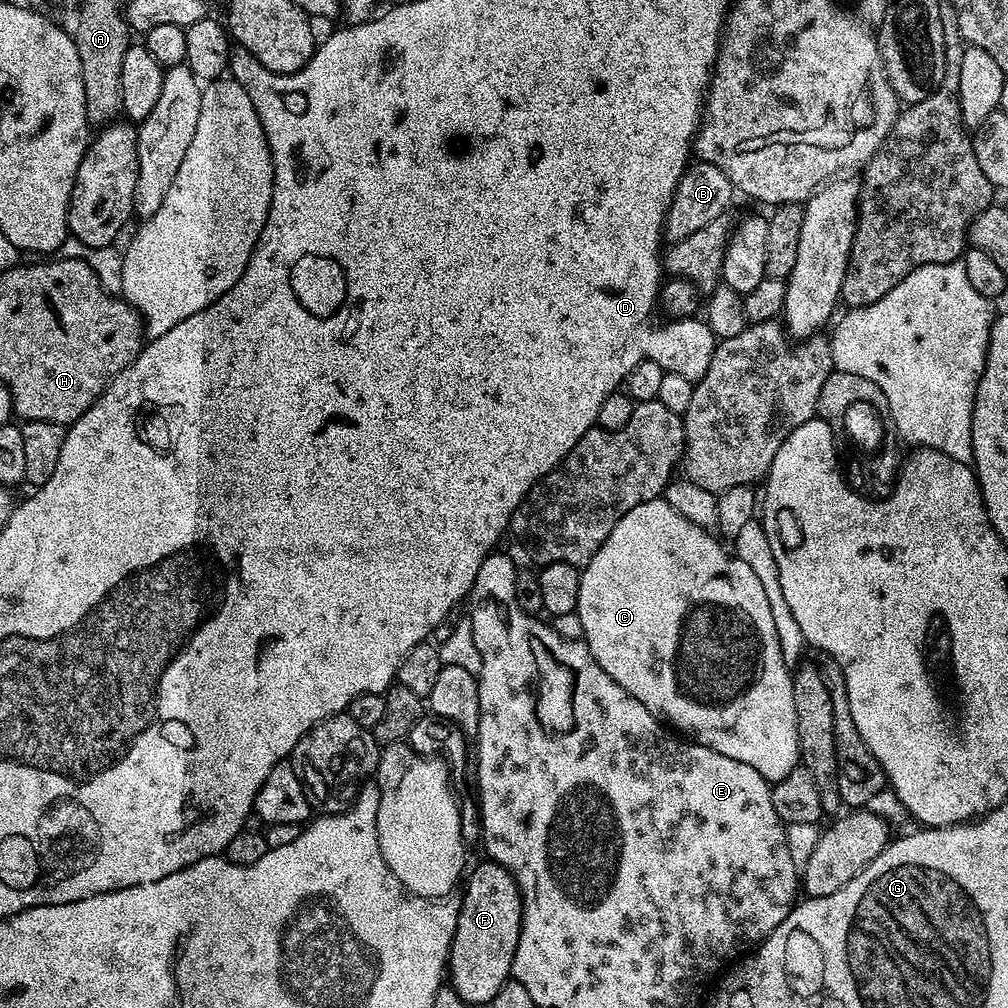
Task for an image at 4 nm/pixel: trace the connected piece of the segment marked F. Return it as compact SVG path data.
M488 858L485 861L481 868L476 868L473 872L471 869L467 873L446 969L450 977L450 987L469 1006L491 1005L498 990L502 990L502 986L511 977L524 913L516 879L495 860Z

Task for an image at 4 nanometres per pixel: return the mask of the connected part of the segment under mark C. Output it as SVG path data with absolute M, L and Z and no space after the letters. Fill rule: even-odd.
M662 498L642 502L642 506L634 506L634 510L623 516L614 526L614 530L610 530L610 538L602 542L594 558L590 558L590 562L583 565L576 607L584 631L582 639L594 662L598 662L598 666L602 666L602 670L606 670L606 674L610 674L610 678L614 678L614 682L622 686L622 690L638 698L638 702L642 702L646 710L667 722L677 733L683 734L689 741L714 749L718 754L726 754L726 758L734 758L734 762L746 762L746 766L754 766L754 770L758 770L762 778L775 782L786 778L786 774L790 774L800 764L798 714L794 710L792 685L794 676L780 649L774 614L770 614L772 600L766 590L762 590L758 574L754 574L754 570L750 570L750 566L746 566L746 562L739 560L729 549L727 552L719 542L721 543L709 529L690 522Z

